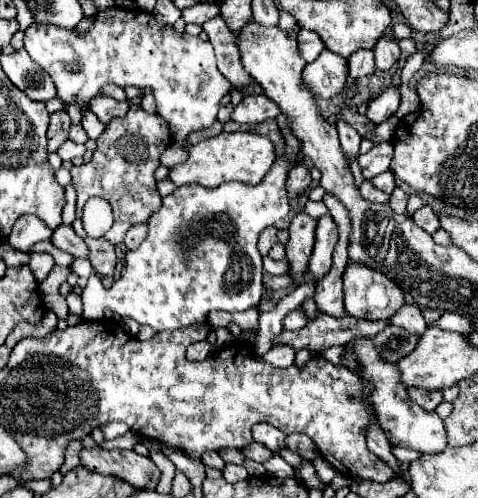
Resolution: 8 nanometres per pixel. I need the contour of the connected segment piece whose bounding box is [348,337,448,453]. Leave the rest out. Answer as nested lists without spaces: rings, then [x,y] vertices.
[[[354,337],[348,341],[348,345],[352,347],[352,351],[356,355],[356,361],[362,369],[364,379],[372,385],[374,393],[370,395],[370,401],[374,403],[378,425],[384,431],[384,435],[388,437],[388,441],[392,445],[408,447],[408,449],[414,449],[420,453],[440,453],[442,447],[448,445],[444,421],[436,413],[422,411],[420,405],[414,405],[414,401],[410,401],[406,397],[406,385],[402,385],[402,381],[400,381],[398,365],[382,359],[382,355],[378,353],[378,349],[374,345],[374,337]]]

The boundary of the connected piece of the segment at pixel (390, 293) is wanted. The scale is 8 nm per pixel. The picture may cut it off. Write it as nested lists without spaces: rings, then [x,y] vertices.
[[[348,261],[346,271],[344,271],[344,307],[350,317],[356,319],[366,319],[366,321],[378,321],[378,319],[388,319],[394,315],[402,305],[404,305],[404,295],[402,289],[388,279],[386,275],[362,265]]]

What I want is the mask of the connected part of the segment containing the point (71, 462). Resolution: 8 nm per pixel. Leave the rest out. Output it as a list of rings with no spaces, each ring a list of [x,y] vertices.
[[[72,441],[72,443],[68,445],[68,449],[66,449],[66,461],[64,461],[64,465],[60,467],[62,473],[68,473],[68,471],[72,471],[74,467],[80,465],[80,459],[78,459],[80,451],[82,451],[82,441]]]

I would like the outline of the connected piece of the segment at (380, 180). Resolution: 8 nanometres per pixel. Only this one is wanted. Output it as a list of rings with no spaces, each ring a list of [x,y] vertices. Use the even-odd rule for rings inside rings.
[[[386,171],[386,173],[378,175],[378,177],[374,177],[374,179],[372,179],[372,185],[390,195],[390,193],[394,191],[394,187],[396,187],[396,185],[394,185],[394,175],[392,175],[390,171]]]

